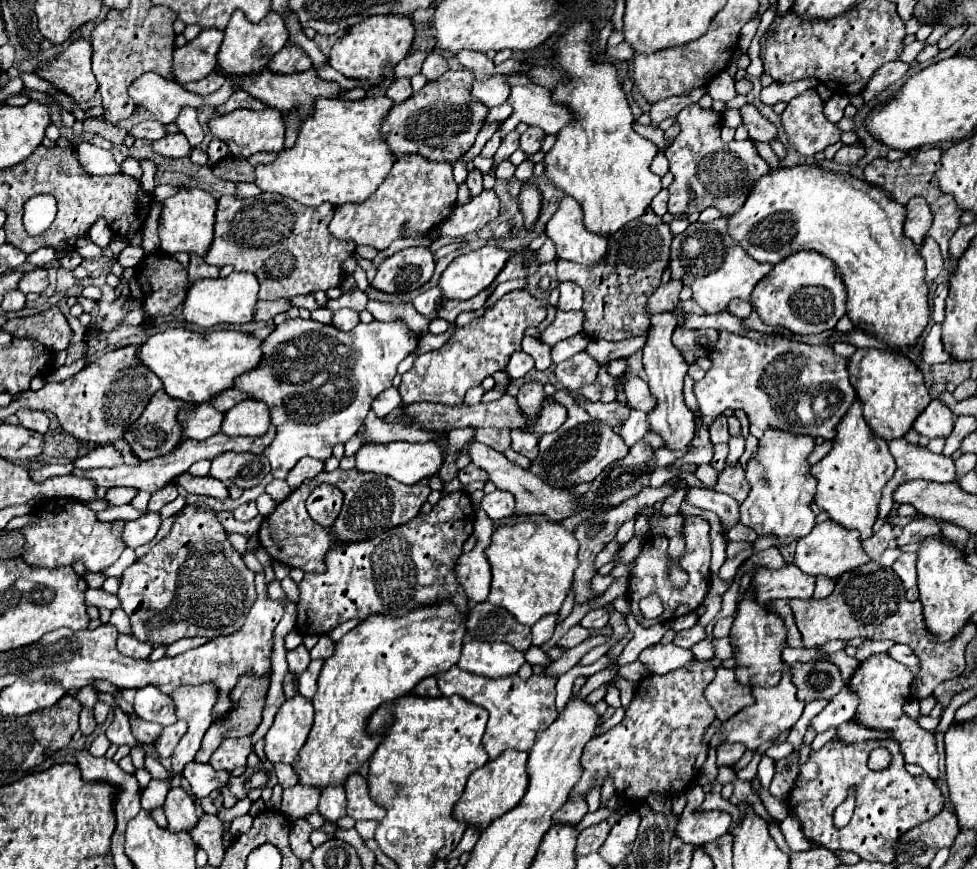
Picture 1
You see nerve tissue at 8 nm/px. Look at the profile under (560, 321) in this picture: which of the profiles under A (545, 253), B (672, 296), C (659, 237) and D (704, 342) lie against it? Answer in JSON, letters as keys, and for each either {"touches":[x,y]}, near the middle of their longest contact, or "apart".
{"A":"apart","B":"apart","C":{"touches":[583,320]},"D":"apart"}

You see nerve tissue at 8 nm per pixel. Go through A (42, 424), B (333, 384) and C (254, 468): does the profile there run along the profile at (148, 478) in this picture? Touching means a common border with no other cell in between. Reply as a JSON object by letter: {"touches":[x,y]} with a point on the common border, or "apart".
{"A":"apart","B":{"touches":[273,439]},"C":{"touches":[237,451]}}

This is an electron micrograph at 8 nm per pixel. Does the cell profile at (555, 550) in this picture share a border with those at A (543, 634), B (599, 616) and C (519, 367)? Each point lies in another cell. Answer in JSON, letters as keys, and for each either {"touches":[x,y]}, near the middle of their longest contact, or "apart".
{"A":{"touches":[542,616]},"B":"apart","C":"apart"}

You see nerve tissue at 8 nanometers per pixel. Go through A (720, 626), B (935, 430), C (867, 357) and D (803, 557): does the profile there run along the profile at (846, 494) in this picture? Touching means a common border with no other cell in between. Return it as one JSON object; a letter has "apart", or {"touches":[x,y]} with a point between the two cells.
{"A":"apart","B":"apart","C":{"touches":[868,424]},"D":{"touches":[847,527]}}

